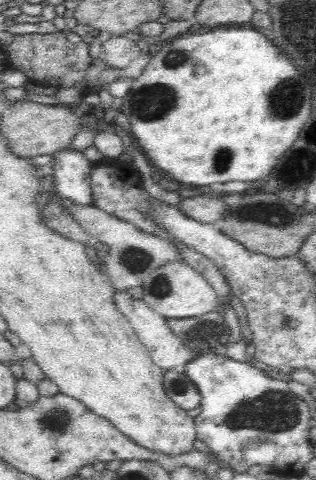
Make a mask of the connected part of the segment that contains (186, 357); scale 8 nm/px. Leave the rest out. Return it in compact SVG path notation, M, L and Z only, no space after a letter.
M114 289L114 305L122 315L126 316L139 340L144 344L144 347L148 348L152 362L160 367L163 375L170 370L184 371L195 353L184 346L176 334L172 334L172 330L168 328L166 323L167 317L156 313L143 299L134 299L127 291L120 289Z

